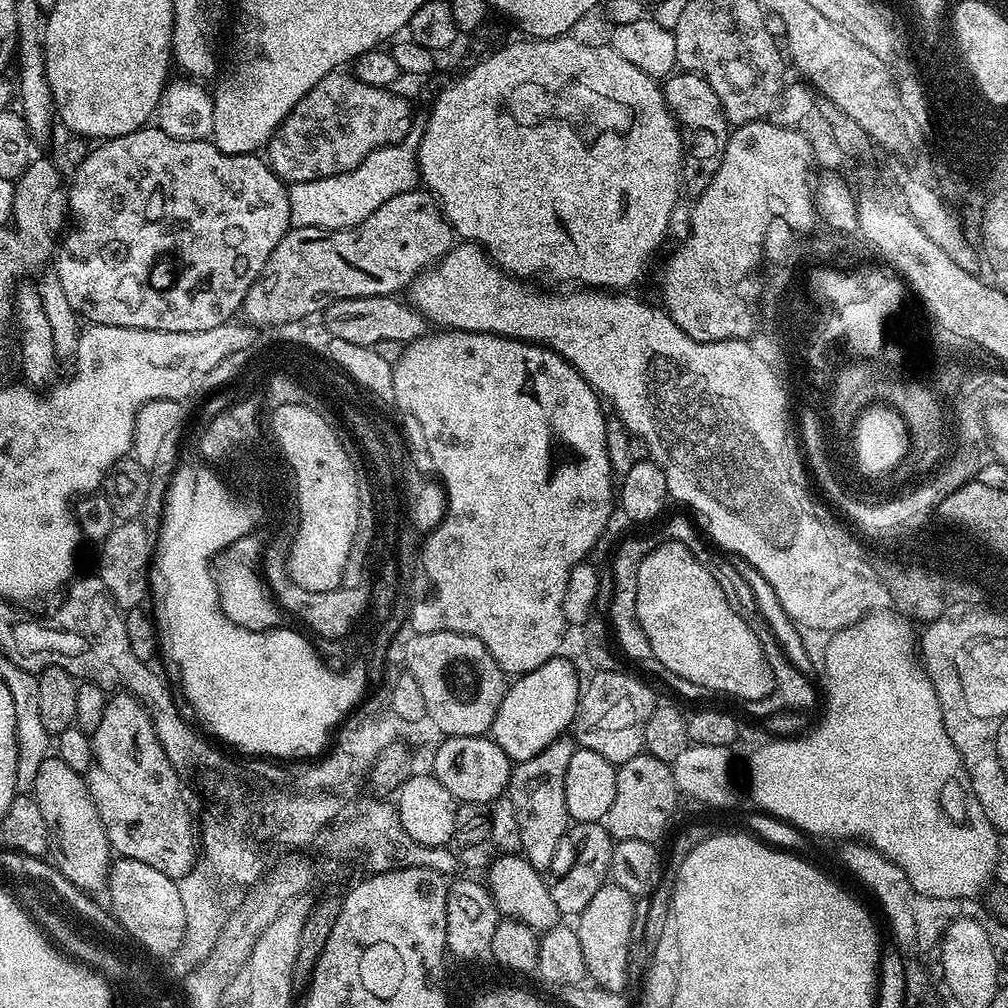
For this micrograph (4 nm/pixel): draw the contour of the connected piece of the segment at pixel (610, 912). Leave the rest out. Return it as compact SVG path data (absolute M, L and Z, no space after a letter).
M603 884L575 921L578 942L582 942L582 958L586 958L591 983L606 991L625 991L628 984L628 955L632 952L632 931L638 928L637 897L626 894L622 886Z

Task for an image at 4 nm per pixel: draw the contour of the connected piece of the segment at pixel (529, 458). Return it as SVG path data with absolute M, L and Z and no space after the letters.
M436 330L419 336L405 347L402 358L397 362L394 374L394 399L400 396L404 408L412 408L428 432L428 444L432 444L432 454L439 464L440 472L447 477L448 512L444 520L425 542L428 571L432 580L440 584L440 608L414 606L410 615L410 628L416 634L430 634L428 628L437 632L457 632L478 638L490 650L494 662L505 674L523 674L538 670L548 660L561 655L564 629L562 598L566 598L566 582L575 564L583 564L589 559L592 544L600 540L608 519L614 512L614 475L606 450L606 412L600 409L601 397L582 378L582 374L570 362L566 362L554 349L543 344L531 344L528 340L515 340L509 336L495 336L489 332L458 332Z

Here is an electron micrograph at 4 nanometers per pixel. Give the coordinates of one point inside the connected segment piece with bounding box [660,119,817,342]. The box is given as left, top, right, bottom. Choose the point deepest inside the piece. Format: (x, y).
(765, 169)

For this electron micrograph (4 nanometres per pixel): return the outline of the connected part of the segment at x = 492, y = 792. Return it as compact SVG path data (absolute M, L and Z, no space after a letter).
M487 735L449 736L437 744L430 772L458 802L488 806L505 795L513 767L513 761Z

